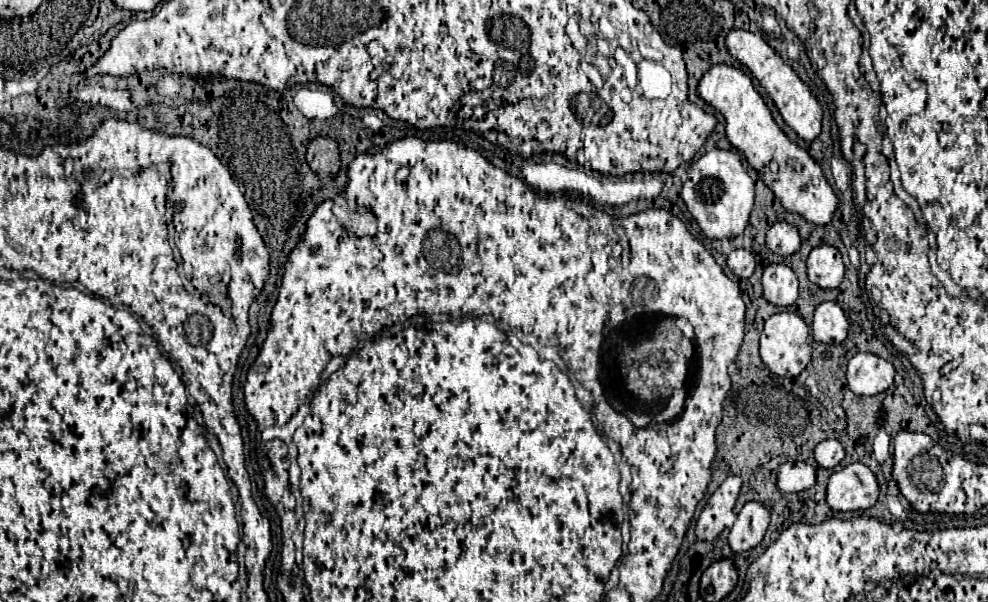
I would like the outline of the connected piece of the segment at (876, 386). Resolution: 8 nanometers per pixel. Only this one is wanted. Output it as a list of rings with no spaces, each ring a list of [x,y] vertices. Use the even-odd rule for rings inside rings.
[[[856,354],[848,360],[848,388],[860,396],[886,392],[894,382],[894,366],[876,354]]]

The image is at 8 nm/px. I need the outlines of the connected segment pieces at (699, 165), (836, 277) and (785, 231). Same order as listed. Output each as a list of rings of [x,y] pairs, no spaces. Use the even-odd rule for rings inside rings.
[[[714,148],[706,152],[688,172],[688,180],[682,186],[682,200],[702,228],[704,236],[728,240],[742,234],[748,226],[750,210],[754,204],[754,182],[742,168],[736,152]]]
[[[816,246],[806,260],[808,280],[824,290],[838,288],[844,278],[844,262],[834,246]]]
[[[776,222],[770,226],[768,234],[766,234],[766,246],[774,252],[774,254],[782,254],[782,256],[790,256],[800,248],[802,240],[798,230],[788,224],[788,222]]]

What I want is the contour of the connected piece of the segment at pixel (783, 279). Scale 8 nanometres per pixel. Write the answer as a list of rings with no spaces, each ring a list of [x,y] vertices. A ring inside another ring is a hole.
[[[770,264],[762,274],[764,298],[780,308],[792,306],[798,298],[798,278],[786,264]]]

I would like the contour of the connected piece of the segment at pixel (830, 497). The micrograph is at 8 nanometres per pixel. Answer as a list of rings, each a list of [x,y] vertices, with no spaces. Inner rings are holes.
[[[854,462],[830,476],[826,488],[826,504],[834,512],[852,512],[866,510],[878,500],[878,482],[872,470]]]

